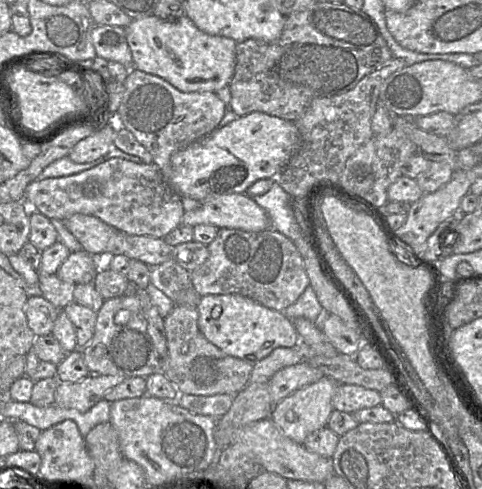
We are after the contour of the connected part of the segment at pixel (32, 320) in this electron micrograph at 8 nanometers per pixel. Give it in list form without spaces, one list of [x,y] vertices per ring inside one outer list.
[[[42,296],[28,297],[25,305],[28,326],[36,336],[51,334],[59,311]]]

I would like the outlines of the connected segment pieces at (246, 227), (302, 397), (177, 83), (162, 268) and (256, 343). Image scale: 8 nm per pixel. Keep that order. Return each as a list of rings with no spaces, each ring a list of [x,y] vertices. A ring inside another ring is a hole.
[[[245,193],[210,195],[195,210],[185,211],[181,225],[210,224],[217,228],[261,232],[271,228],[265,210]]]
[[[324,376],[319,381],[298,389],[275,404],[269,418],[286,437],[296,443],[303,444],[311,433],[327,425],[328,419],[334,410],[332,397],[337,385],[334,380]]]
[[[155,15],[133,19],[125,28],[132,54],[132,67],[156,75],[182,92],[213,92],[228,86],[235,70],[236,44],[233,39],[201,31],[186,15],[175,20],[163,20]]]
[[[172,258],[159,265],[148,265],[150,283],[166,294],[173,302],[177,293],[191,287],[190,272],[178,265]]]
[[[209,294],[201,297],[198,306],[198,327],[205,338],[225,354],[256,363],[279,347],[293,347],[299,341],[292,320],[283,312],[240,294]]]

